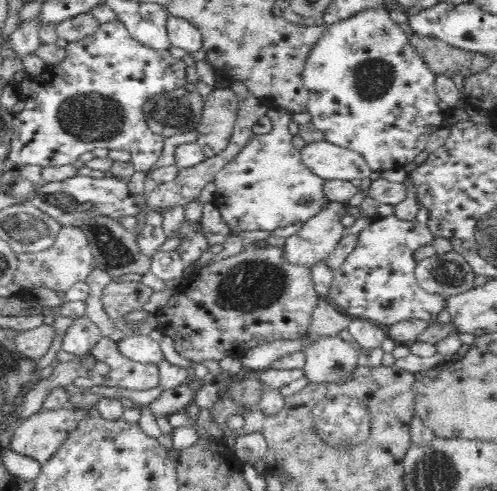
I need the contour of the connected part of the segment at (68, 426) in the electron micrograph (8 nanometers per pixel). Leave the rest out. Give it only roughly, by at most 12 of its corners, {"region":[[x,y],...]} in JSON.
{"region":[[39,411],[13,430],[10,449],[47,464],[84,413]]}

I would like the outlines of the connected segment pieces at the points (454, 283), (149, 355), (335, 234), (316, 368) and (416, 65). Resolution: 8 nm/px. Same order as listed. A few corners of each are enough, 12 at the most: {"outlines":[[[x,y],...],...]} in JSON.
{"outlines":[[[453,251],[422,260],[415,277],[444,299],[476,286]],[[135,334],[118,343],[134,362],[159,366],[166,361],[158,342]],[[345,204],[328,208],[286,238],[289,264],[325,260],[345,236]],[[339,335],[305,350],[308,383],[343,383],[358,367],[357,347]],[[388,10],[331,24],[301,74],[311,123],[376,173],[451,109]]]}

